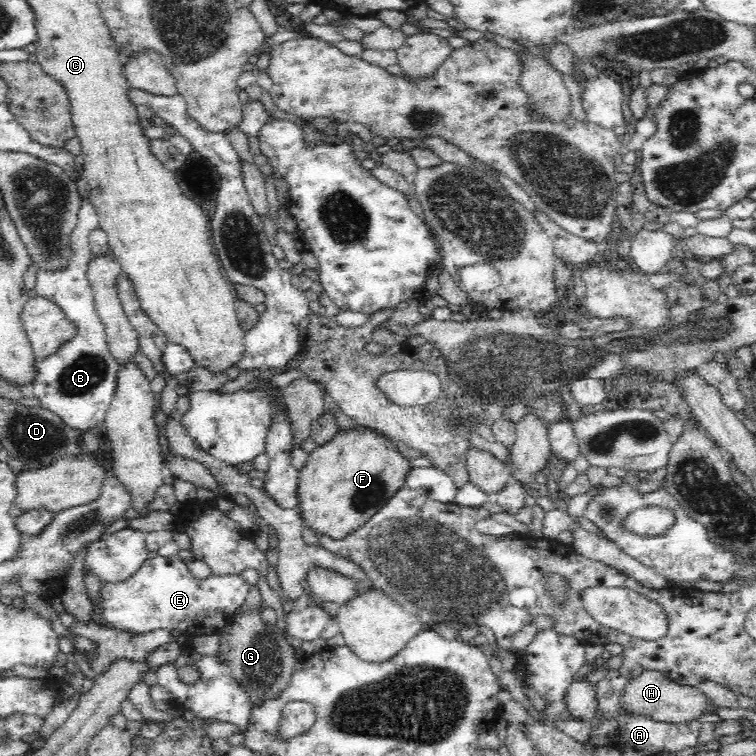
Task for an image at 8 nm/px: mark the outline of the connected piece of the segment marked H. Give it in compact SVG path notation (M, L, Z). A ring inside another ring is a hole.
M643 670L638 676L631 678L624 688L624 694L620 696L619 706L628 714L652 715L658 721L670 723L696 722L702 714L716 713L719 707L698 686L671 681L657 670Z

